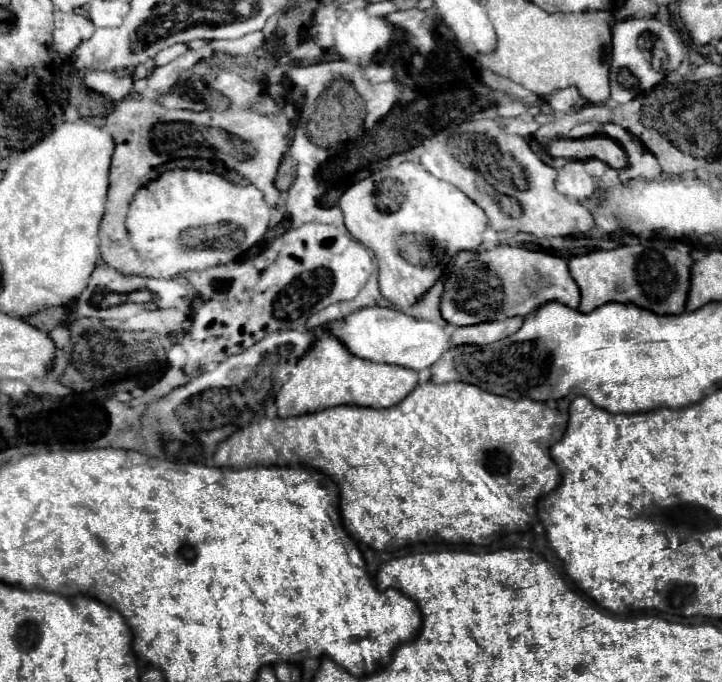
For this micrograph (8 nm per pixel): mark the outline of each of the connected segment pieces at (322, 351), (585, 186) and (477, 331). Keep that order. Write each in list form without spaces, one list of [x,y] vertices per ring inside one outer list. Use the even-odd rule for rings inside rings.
[[[323,335],[313,347],[295,363],[293,375],[281,385],[275,405],[279,417],[303,415],[323,407],[335,405],[361,405],[373,409],[387,409],[397,405],[407,393],[417,387],[419,375],[409,367],[373,363],[359,359],[347,351],[347,347],[335,335]]]
[[[569,161],[565,167],[559,169],[555,187],[561,195],[565,195],[573,201],[585,201],[585,199],[593,197],[593,193],[595,193],[593,179],[585,171],[581,161]]]
[[[511,317],[511,319],[495,319],[495,321],[483,321],[483,323],[473,323],[473,325],[461,325],[461,327],[451,327],[449,329],[449,341],[453,345],[463,345],[463,343],[475,343],[475,345],[485,345],[495,339],[501,339],[509,333],[513,333],[521,325],[523,317]]]

